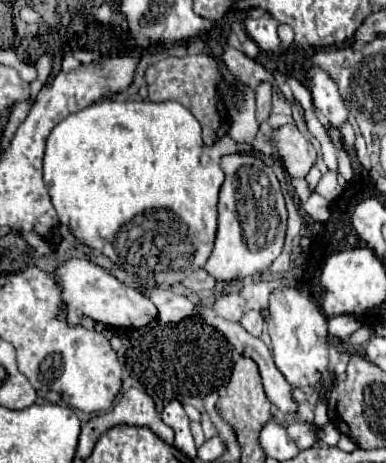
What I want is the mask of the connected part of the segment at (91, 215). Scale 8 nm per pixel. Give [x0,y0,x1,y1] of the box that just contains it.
[44,99,236,285]

